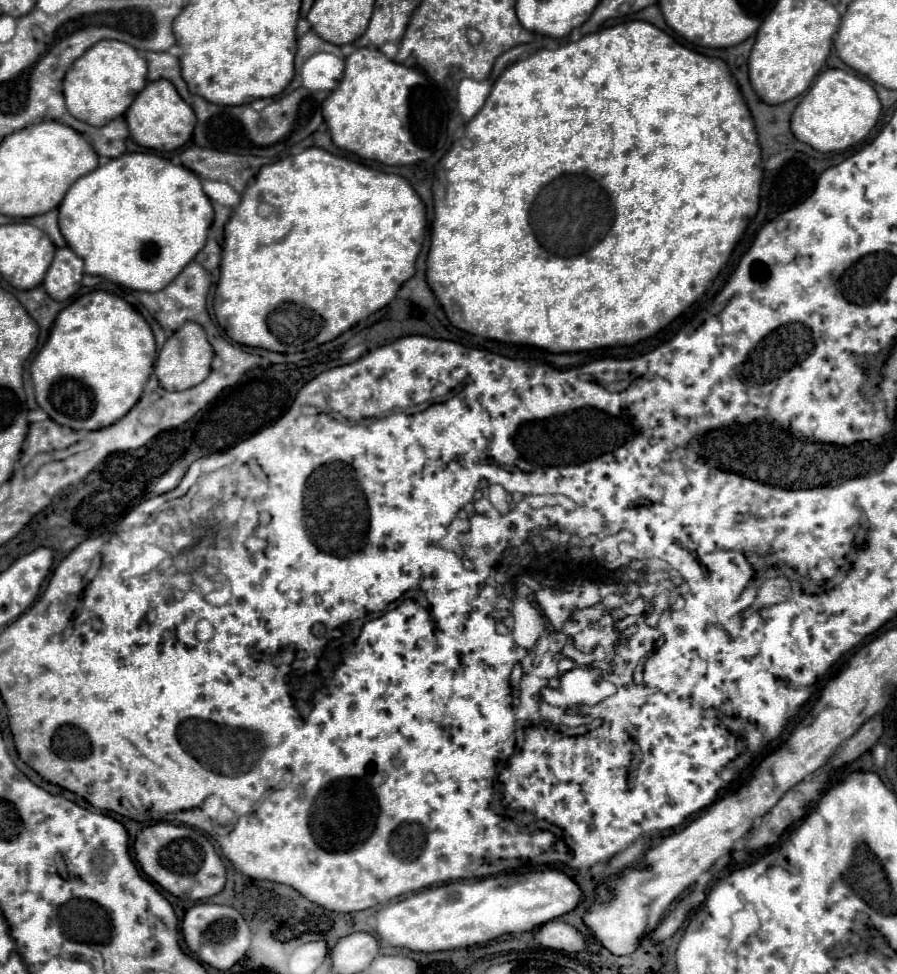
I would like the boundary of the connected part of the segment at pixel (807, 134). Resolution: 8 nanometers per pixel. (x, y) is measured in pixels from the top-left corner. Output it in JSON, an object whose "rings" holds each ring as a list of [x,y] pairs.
{"rings":[[[827,69],[817,75],[815,83],[793,111],[791,131],[799,141],[811,145],[815,151],[843,151],[867,137],[875,127],[879,115],[879,97],[867,81],[841,69]]]}

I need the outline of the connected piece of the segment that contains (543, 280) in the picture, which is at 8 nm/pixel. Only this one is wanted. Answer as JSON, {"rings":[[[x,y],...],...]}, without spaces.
{"rings":[[[627,21],[609,29],[601,29],[591,35],[583,35],[579,41],[573,41],[569,45],[562,45],[555,51],[541,49],[527,59],[515,61],[511,67],[503,71],[503,75],[495,81],[491,95],[487,97],[483,109],[467,123],[463,139],[455,141],[451,151],[439,161],[439,169],[445,175],[445,183],[437,183],[435,187],[435,219],[431,225],[431,249],[427,257],[427,283],[433,289],[435,297],[439,299],[445,315],[449,321],[473,335],[481,335],[485,339],[497,339],[503,343],[519,343],[519,345],[533,345],[539,349],[547,349],[553,353],[577,353],[577,351],[591,351],[591,349],[601,349],[601,347],[625,347],[625,345],[635,345],[641,343],[653,335],[657,335],[661,329],[665,329],[667,323],[671,323],[675,317],[681,315],[681,307],[689,307],[695,303],[695,297],[701,297],[707,291],[707,285],[715,279],[715,275],[721,271],[721,267],[727,263],[733,247],[741,239],[743,231],[747,229],[749,219],[757,215],[759,209],[761,177],[763,177],[763,159],[761,159],[761,149],[757,143],[757,131],[751,119],[751,113],[745,105],[743,95],[739,95],[739,87],[733,83],[727,65],[721,59],[705,57],[701,53],[695,53],[679,43],[669,41],[669,35],[661,33],[655,25],[647,21]]]}

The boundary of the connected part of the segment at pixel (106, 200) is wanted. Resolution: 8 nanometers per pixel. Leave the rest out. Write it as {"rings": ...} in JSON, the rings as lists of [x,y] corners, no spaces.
{"rings":[[[123,153],[77,179],[59,205],[59,227],[67,245],[85,261],[85,273],[107,277],[135,291],[161,291],[203,249],[213,207],[203,193],[201,179],[153,153]]]}

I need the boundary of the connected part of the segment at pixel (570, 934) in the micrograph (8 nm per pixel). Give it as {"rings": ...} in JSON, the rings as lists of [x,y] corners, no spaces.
{"rings":[[[549,921],[541,925],[535,933],[535,939],[549,949],[559,949],[565,953],[577,953],[589,949],[587,939],[573,927],[563,921]]]}

